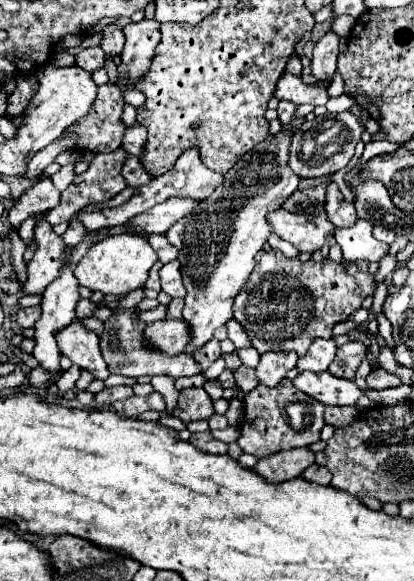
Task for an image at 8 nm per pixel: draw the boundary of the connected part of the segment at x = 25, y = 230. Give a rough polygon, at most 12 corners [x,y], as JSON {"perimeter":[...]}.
{"perimeter":[[44,212],[26,218],[18,234],[24,242],[34,238],[34,226],[46,216]]}

